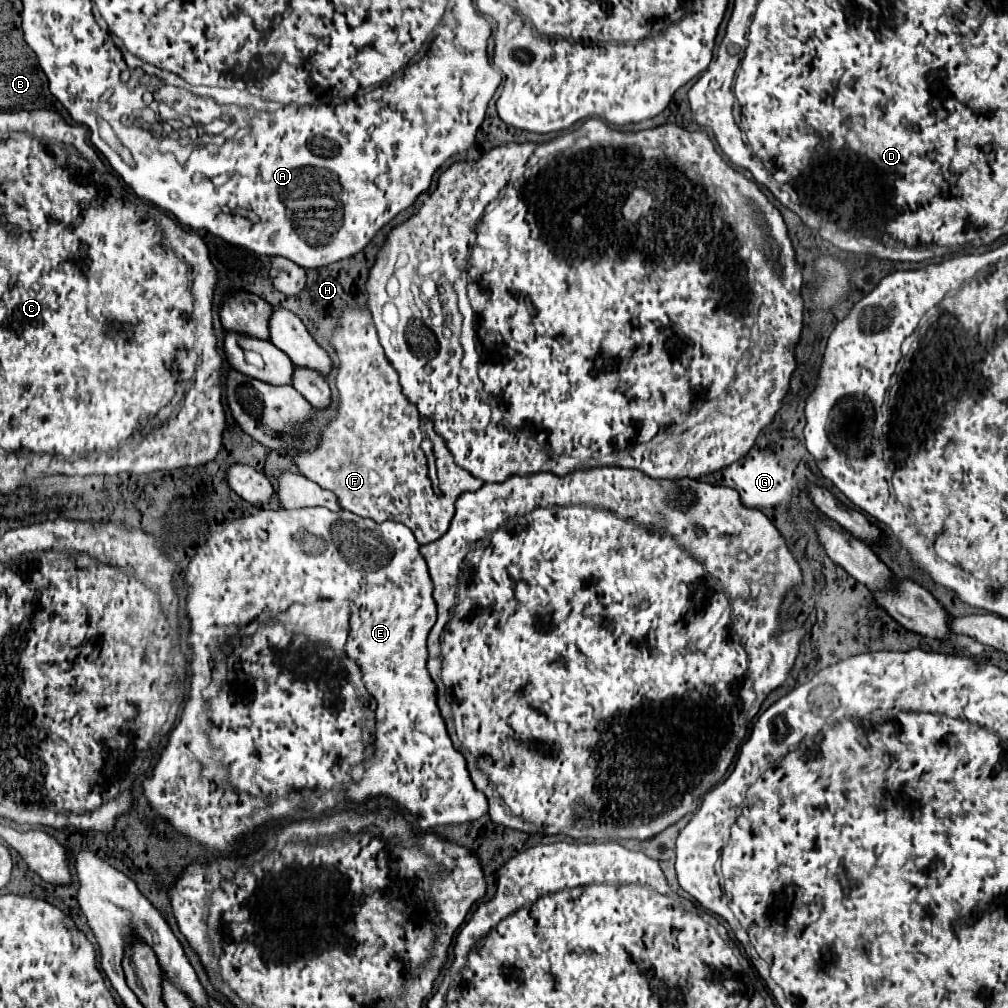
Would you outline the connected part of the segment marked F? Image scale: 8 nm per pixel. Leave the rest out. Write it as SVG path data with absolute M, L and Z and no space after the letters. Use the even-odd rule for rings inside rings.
M345 305L343 313L339 315L339 327L335 331L337 333L333 335L331 345L339 357L339 371L335 377L339 389L338 414L321 429L319 445L307 451L297 451L293 463L307 479L315 481L323 489L333 491L339 499L341 509L349 509L351 513L359 517L369 517L377 523L399 521L413 531L419 545L431 543L449 529L449 521L453 519L455 513L455 499L463 491L477 491L483 483L481 479L475 479L473 475L469 475L469 471L465 471L453 461L453 455L449 453L445 441L441 439L441 435L435 433L433 423L417 415L417 407L401 393L399 373L383 353L369 309ZM425 437L433 441L433 451L437 461L435 485L429 477L427 457L421 449L421 441Z

